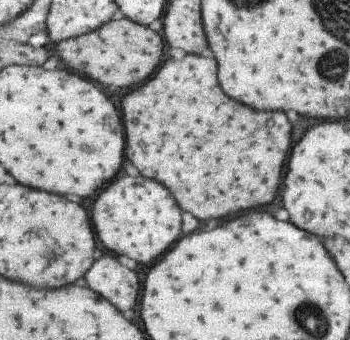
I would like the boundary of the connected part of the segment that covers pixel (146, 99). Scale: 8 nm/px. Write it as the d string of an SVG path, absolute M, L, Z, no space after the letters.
M184 56L182 60L168 60L152 80L148 80L146 84L142 84L138 90L130 92L124 96L122 100L122 110L124 110L124 116L126 116L126 140L130 140L130 144L126 146L126 156L128 160L134 160L134 164L138 164L138 170L140 172L146 172L146 176L154 176L154 180L162 180L162 184L166 184L172 192L174 192L174 198L178 200L178 204L182 204L184 210L192 212L196 218L224 218L224 216L230 216L230 214L236 214L236 210L242 210L242 208L250 208L252 204L260 200L268 200L272 198L280 184L282 184L282 170L284 170L284 164L286 164L286 158L288 158L288 152L292 148L292 122L288 120L288 116L284 112L256 112L242 104L242 102L236 102L234 98L226 96L222 86L220 86L220 80L218 80L218 62L214 58L204 58L204 56Z

